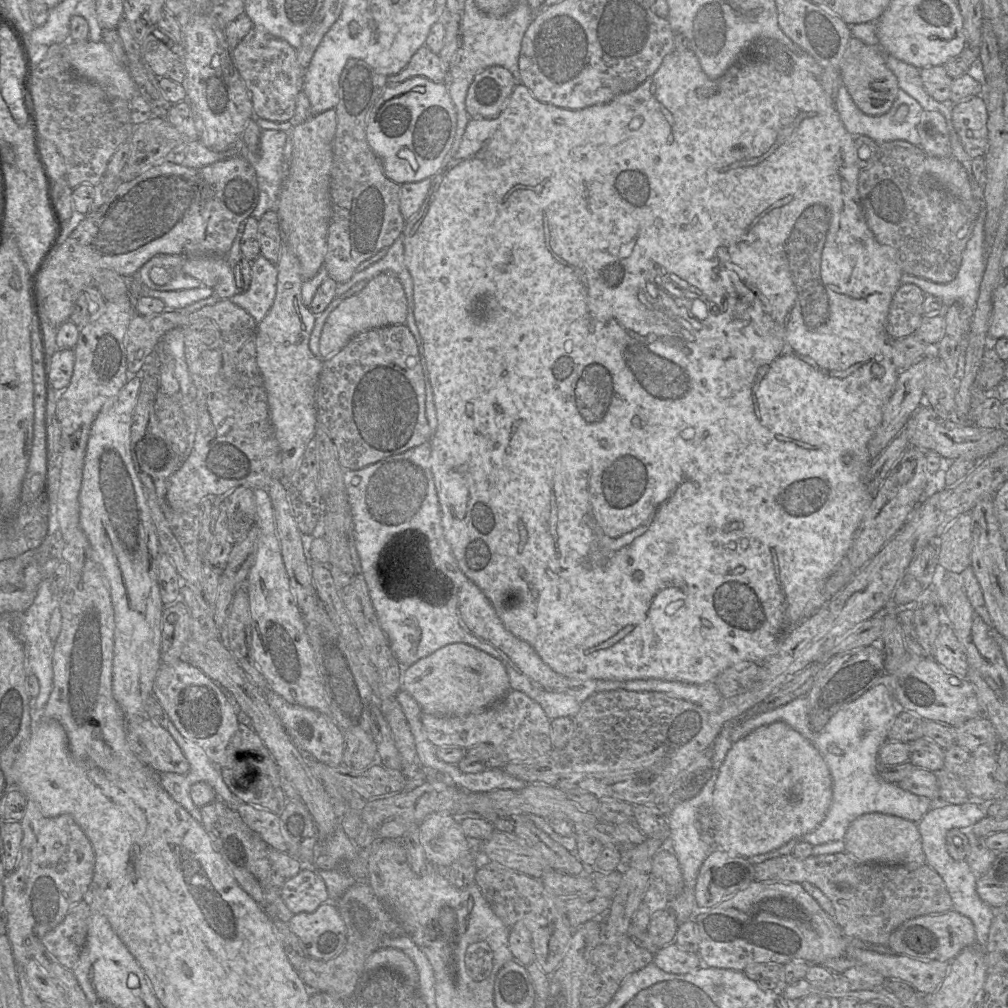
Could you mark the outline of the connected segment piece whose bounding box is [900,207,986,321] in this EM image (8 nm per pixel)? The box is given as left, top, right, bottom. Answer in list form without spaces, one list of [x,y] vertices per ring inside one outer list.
[[[985,207],[980,211],[977,218],[972,235],[966,244],[966,248],[962,253],[962,262],[956,277],[949,283],[934,283],[924,278],[916,277],[910,274],[903,273],[901,276],[901,284],[914,284],[919,287],[924,294],[933,295],[942,299],[946,306],[954,303],[960,304],[964,310],[970,315],[972,319],[974,310],[976,308],[980,284],[986,268],[985,256],[985,241],[984,241],[984,223],[986,218]]]

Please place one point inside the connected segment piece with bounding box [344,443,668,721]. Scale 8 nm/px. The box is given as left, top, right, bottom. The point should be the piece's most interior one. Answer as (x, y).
(423, 600)

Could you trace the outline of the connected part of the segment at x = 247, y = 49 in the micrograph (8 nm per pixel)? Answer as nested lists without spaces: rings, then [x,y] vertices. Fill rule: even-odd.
[[[253,26],[234,49],[233,55],[251,95],[255,118],[272,122],[291,121],[295,115],[299,93],[303,90],[305,75],[297,59],[298,50],[263,28]]]

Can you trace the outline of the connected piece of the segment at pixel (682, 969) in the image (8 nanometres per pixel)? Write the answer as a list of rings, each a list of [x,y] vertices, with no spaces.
[[[674,942],[658,949],[654,953],[653,963],[669,974],[687,974],[702,965],[698,953],[686,952]]]

